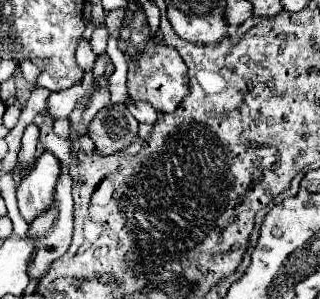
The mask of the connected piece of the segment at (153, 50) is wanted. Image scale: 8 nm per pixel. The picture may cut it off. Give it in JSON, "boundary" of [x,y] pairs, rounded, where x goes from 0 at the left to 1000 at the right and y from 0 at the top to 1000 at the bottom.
{"boundary":[[[463,84],[431,110],[388,97],[375,117],[375,144],[369,144],[375,164],[381,164],[388,137],[425,144],[444,171],[444,197],[431,211],[413,211],[400,197],[400,311],[406,311],[406,324],[456,331],[488,358],[488,371],[506,371],[506,378],[544,371],[556,358],[563,331],[575,331],[575,318],[588,311],[588,258],[581,258],[581,224],[575,224],[569,191],[550,177],[550,164],[519,157],[500,137],[488,137],[469,117]]]}

